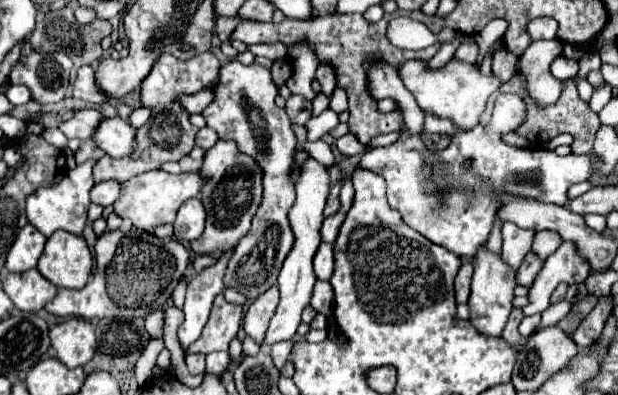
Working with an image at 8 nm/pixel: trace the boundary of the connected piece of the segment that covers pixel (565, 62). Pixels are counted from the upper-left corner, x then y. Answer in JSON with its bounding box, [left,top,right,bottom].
[549,55,579,79]

